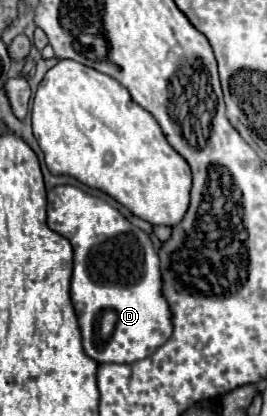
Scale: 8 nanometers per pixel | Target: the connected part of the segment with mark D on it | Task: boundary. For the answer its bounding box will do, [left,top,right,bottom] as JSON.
[47,186,173,364]

